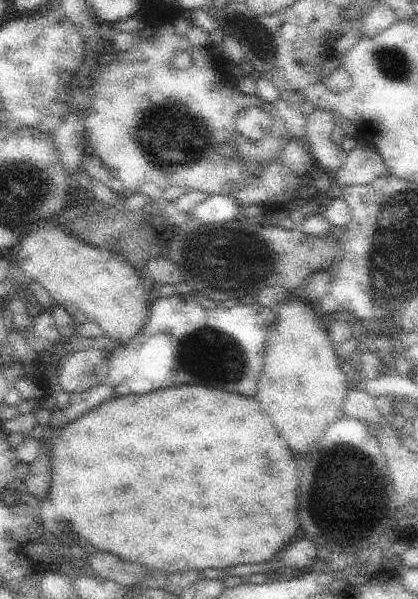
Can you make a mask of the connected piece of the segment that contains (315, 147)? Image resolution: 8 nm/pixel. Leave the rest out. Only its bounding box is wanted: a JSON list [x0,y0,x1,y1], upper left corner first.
[306,108,348,176]

